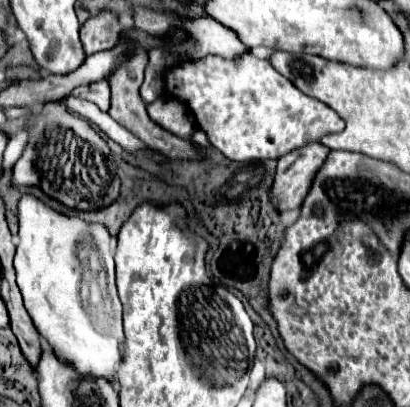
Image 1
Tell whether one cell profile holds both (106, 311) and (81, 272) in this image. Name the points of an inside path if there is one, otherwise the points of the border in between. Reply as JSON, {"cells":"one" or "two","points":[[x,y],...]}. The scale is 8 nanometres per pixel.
{"cells":"one","points":[[101,304]]}

